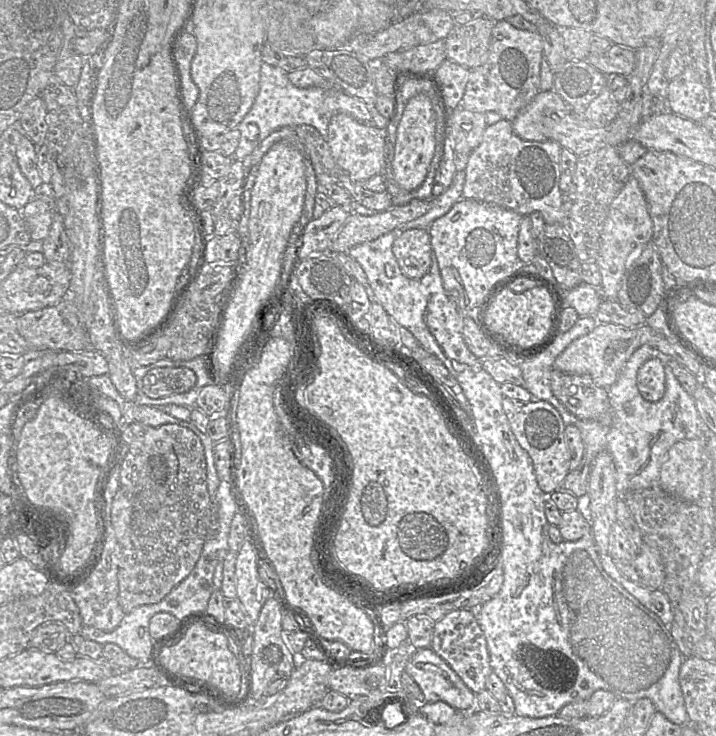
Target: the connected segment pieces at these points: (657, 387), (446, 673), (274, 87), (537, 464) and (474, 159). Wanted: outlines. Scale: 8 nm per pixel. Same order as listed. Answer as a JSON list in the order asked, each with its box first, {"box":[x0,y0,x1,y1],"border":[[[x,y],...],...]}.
[{"box":[636,355,665,401],"border":[[[657,355],[644,362],[637,372],[636,384],[646,401],[659,401],[665,392],[664,359]]]},{"box":[405,647,476,712],"border":[[[430,647],[417,649],[405,672],[419,686],[427,703],[444,702],[462,712],[475,709],[476,694]]]},{"box":[232,63,330,161],"border":[[[263,63],[260,69],[259,91],[249,112],[237,125],[239,144],[232,156],[243,161],[263,139],[285,126],[310,125],[316,128],[326,141],[330,117],[323,114],[324,91],[319,87],[298,88],[288,79],[287,72],[279,67]]]},{"box":[502,397,570,495],"border":[[[503,397],[502,408],[519,445],[528,453],[539,488],[546,495],[557,491],[570,471],[565,424],[559,412],[544,400],[521,402]]]},{"box":[462,120,562,224],"border":[[[500,120],[488,125],[478,146],[470,153],[466,168],[462,198],[495,204],[520,215],[539,212],[546,224],[560,223],[562,219],[562,192],[559,188],[559,155],[561,146],[551,140],[527,141],[516,136],[511,122]]]}]

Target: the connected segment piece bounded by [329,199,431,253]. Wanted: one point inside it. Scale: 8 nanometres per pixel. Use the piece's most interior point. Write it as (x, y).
(357, 229)

